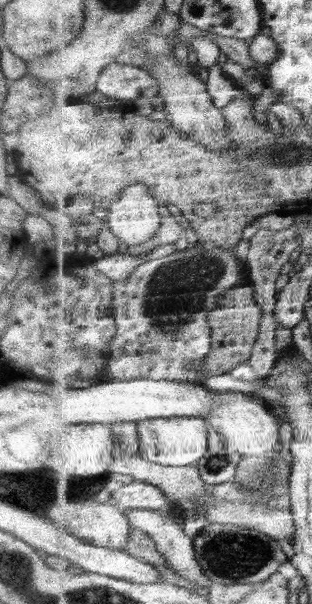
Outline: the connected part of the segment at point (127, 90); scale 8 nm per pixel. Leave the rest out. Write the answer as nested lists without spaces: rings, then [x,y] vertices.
[[[117,61],[104,69],[95,89],[121,103],[131,103],[139,97],[150,98],[160,93],[158,79],[150,72]]]

